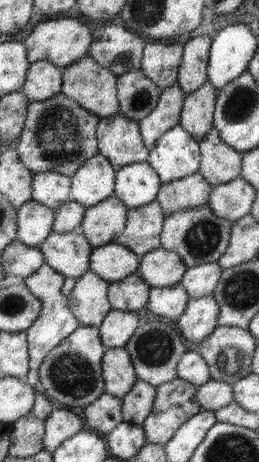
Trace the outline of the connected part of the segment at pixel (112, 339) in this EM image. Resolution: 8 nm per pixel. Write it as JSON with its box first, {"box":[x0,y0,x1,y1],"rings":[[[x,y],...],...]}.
{"box":[99,309,140,348],"rings":[[[112,309],[99,327],[103,344],[109,348],[124,348],[140,327],[136,313]]]}

